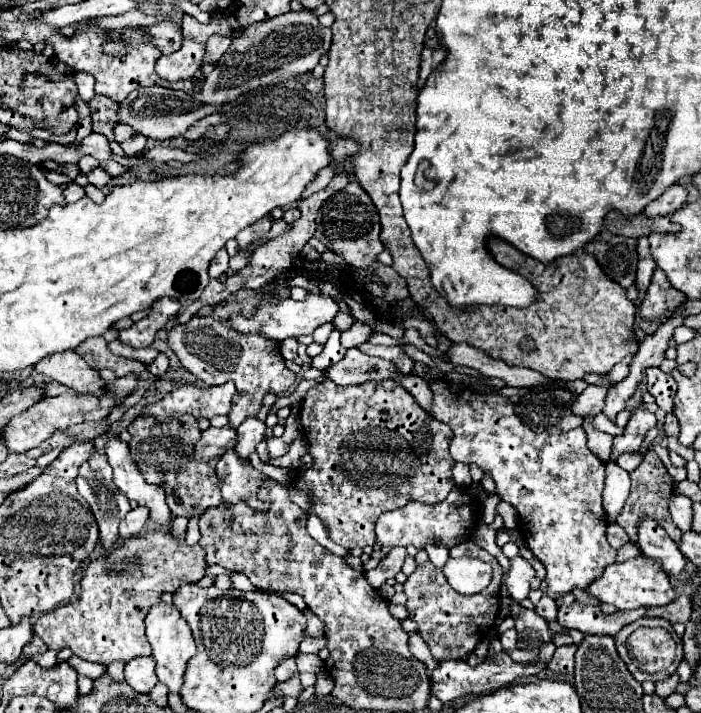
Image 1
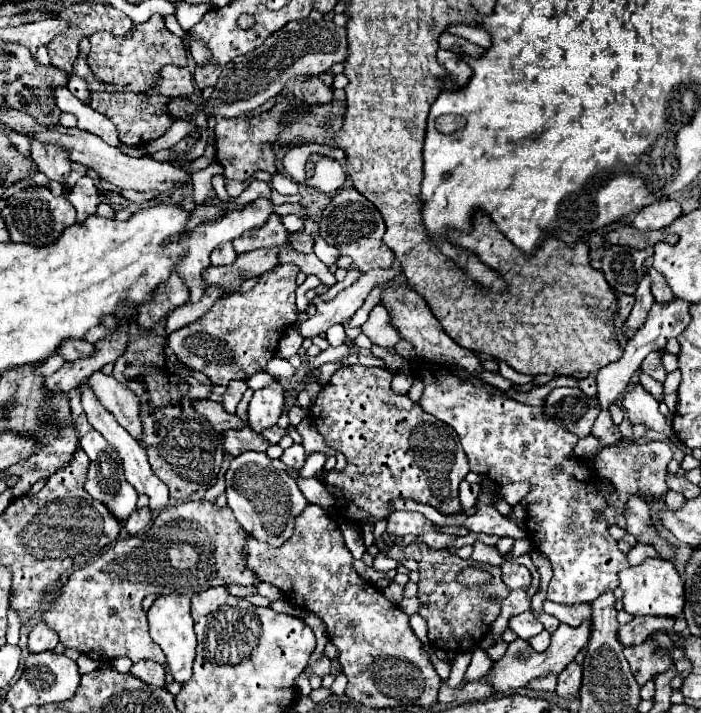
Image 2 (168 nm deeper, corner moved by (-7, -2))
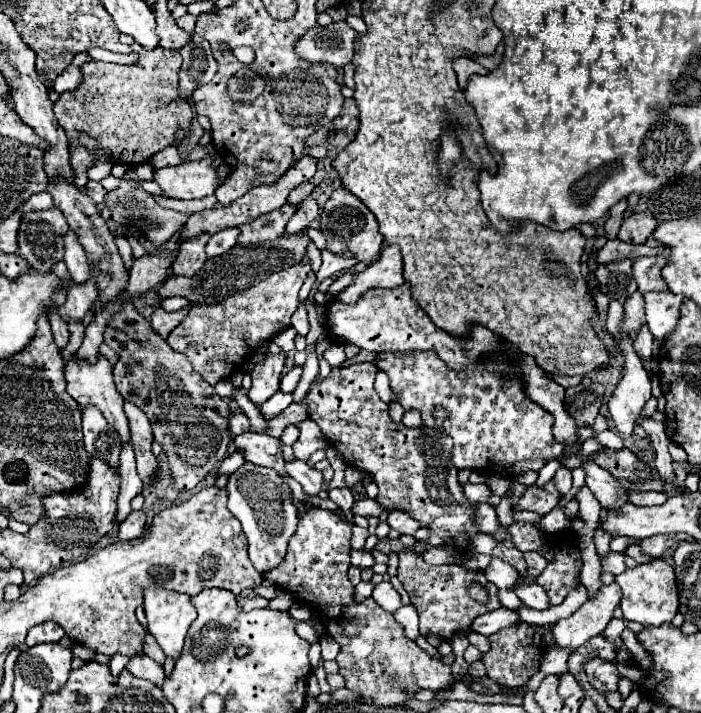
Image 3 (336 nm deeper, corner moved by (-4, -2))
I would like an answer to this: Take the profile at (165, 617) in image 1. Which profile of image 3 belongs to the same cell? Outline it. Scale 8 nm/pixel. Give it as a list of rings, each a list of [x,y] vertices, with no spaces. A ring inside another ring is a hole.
[[[150,587],[144,591],[142,607],[148,619],[148,631],[168,657],[178,659],[188,627],[196,619],[196,609],[190,603],[190,597],[160,587]]]

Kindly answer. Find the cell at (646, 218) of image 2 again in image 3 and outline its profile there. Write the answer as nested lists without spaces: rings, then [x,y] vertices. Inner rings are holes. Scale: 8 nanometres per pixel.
[[[636,213],[630,215],[628,219],[624,219],[620,231],[618,231],[618,239],[626,241],[626,243],[644,243],[652,231],[656,229],[656,219],[646,215],[646,213]]]

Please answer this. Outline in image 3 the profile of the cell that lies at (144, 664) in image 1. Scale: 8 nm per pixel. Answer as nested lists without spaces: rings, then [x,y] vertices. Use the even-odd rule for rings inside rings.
[[[134,655],[130,661],[128,661],[128,665],[126,665],[126,669],[134,675],[134,677],[140,677],[140,679],[148,679],[148,681],[152,681],[154,685],[162,685],[162,681],[164,681],[164,669],[162,669],[162,665],[158,665],[154,659],[150,659],[148,655]]]

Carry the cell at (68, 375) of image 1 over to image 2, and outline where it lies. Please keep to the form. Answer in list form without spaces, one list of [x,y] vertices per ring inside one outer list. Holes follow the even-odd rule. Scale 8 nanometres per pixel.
[[[95,371],[85,385],[95,391],[97,399],[107,407],[137,441],[141,439],[141,419],[139,419],[139,399],[129,391],[123,383],[117,383],[113,375],[105,375],[103,371]]]

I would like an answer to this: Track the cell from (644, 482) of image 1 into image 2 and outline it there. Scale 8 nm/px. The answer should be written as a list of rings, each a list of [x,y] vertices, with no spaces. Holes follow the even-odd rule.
[[[617,441],[605,449],[601,449],[597,455],[595,455],[595,469],[601,477],[607,477],[619,491],[619,501],[615,507],[608,506],[605,511],[599,513],[598,517],[605,519],[609,525],[617,523],[619,527],[627,527],[625,523],[625,505],[627,505],[627,499],[631,495],[637,495],[641,499],[645,499],[647,503],[653,503],[655,499],[661,499],[669,487],[667,487],[667,463],[671,461],[673,457],[673,451],[667,443],[661,443],[661,441],[655,441],[655,443],[627,443],[627,441]]]

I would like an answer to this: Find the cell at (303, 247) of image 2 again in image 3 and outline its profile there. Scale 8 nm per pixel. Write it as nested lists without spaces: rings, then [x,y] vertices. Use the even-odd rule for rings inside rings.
[[[306,231],[300,233],[284,233],[282,237],[274,241],[264,241],[264,243],[252,243],[252,245],[234,245],[226,255],[220,255],[218,259],[208,259],[204,267],[194,273],[194,277],[184,277],[184,275],[168,275],[166,281],[158,289],[160,299],[168,297],[184,297],[194,305],[206,303],[218,303],[238,291],[244,291],[246,287],[252,287],[254,283],[260,283],[262,279],[270,277],[274,271],[282,271],[286,267],[292,267],[294,263],[300,263],[306,257],[306,247],[310,243],[310,237]]]

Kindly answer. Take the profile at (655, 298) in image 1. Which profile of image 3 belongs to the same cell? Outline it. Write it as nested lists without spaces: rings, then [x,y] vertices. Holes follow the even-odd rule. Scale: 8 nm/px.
[[[668,249],[662,251],[656,257],[640,257],[632,263],[632,271],[634,271],[634,279],[638,283],[638,291],[640,293],[648,293],[648,291],[666,291],[668,285],[662,279],[660,271],[662,267],[668,263]]]

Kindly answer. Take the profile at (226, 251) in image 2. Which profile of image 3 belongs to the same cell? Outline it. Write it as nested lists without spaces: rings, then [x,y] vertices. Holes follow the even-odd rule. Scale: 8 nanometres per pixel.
[[[238,227],[224,229],[216,235],[210,237],[208,245],[206,245],[206,253],[208,257],[216,257],[216,255],[222,255],[226,253],[228,249],[232,249],[236,245],[236,239],[238,239],[238,233],[240,233]]]

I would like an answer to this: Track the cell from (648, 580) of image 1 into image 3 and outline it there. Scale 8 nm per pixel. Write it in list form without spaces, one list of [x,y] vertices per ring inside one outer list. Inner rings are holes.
[[[654,559],[646,565],[636,565],[620,575],[616,575],[616,583],[622,587],[622,613],[626,621],[636,621],[640,625],[658,627],[668,623],[678,613],[678,589],[674,569],[664,559]]]

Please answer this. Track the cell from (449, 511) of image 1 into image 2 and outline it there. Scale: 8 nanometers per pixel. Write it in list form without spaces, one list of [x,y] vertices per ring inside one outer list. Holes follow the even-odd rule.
[[[393,511],[387,519],[389,537],[405,537],[405,535],[423,535],[425,531],[435,531],[435,525],[421,513],[413,511]]]

